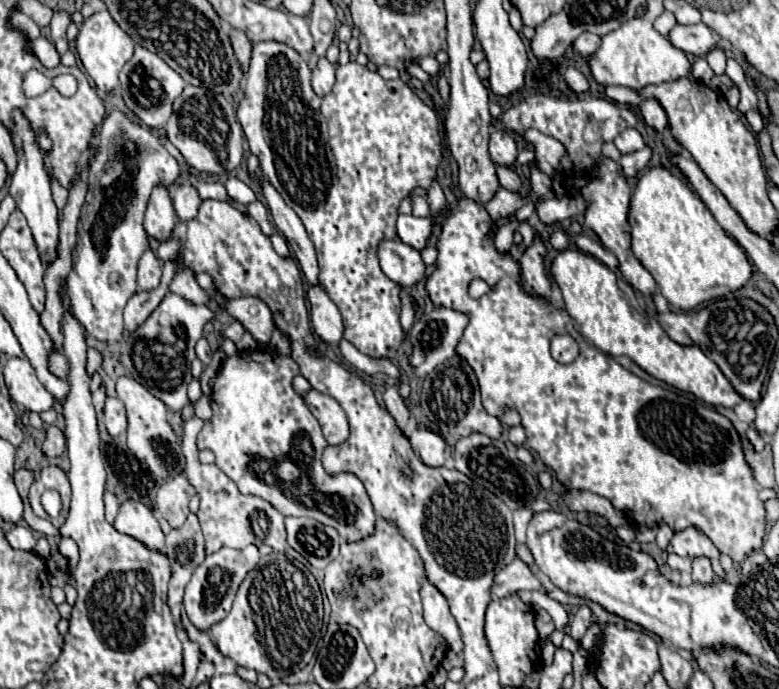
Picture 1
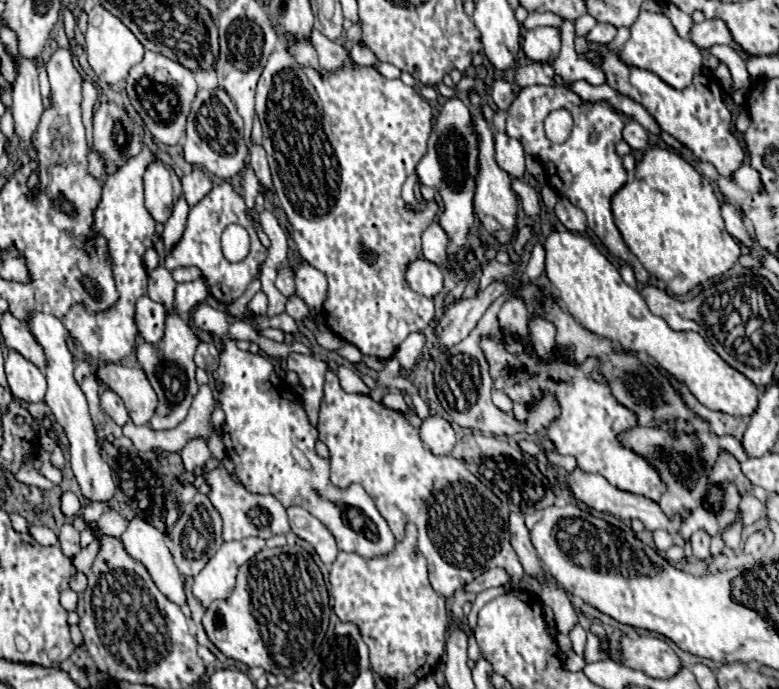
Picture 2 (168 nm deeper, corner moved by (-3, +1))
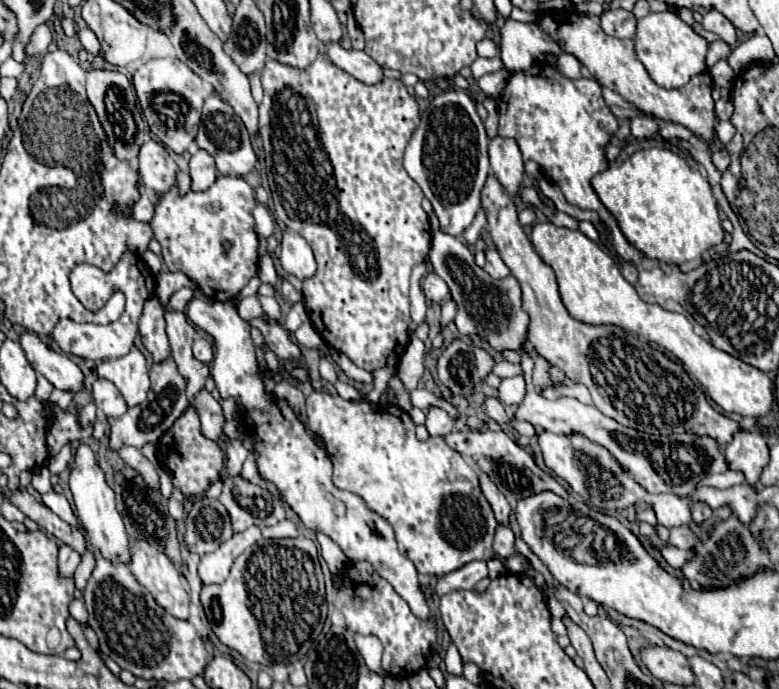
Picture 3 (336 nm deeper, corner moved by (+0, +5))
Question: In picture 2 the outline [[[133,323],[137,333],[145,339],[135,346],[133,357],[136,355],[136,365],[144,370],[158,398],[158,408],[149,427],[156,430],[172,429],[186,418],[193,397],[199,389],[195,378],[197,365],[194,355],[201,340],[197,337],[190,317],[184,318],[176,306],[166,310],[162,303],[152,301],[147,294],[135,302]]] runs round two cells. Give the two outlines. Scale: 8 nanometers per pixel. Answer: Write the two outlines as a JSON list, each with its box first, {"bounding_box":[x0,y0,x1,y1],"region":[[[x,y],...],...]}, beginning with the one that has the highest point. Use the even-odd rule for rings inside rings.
[{"bounding_box":[133,294,167,343],"region":[[[144,294],[135,302],[133,323],[137,333],[148,343],[158,343],[164,336],[167,310],[162,303],[152,301]]]},{"bounding_box":[133,306,200,429],"region":[[[173,306],[166,312],[162,339],[158,343],[144,341],[135,346],[133,357],[136,355],[136,359],[138,359],[135,363],[141,370],[144,370],[146,378],[154,388],[154,392],[157,393],[158,408],[149,424],[152,429],[172,429],[186,418],[193,397],[199,389],[195,378],[197,365],[194,362],[194,355],[200,341],[190,317],[184,318],[177,307]]]}]

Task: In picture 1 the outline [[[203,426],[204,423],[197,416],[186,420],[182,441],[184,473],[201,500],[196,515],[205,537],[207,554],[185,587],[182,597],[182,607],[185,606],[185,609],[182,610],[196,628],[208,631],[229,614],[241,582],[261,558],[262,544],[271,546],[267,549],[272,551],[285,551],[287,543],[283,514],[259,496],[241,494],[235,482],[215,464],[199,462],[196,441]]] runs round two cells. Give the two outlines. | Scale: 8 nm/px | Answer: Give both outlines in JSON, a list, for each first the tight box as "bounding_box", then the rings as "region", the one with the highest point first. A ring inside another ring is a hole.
[{"bounding_box":[182,416,287,554],"region":[[[197,416],[186,420],[182,452],[185,457],[184,473],[201,500],[196,515],[203,537],[205,537],[206,554],[213,554],[224,547],[243,549],[248,544],[254,544],[259,548],[263,548],[262,544],[267,544],[267,546],[271,546],[267,549],[272,551],[287,550],[285,516],[277,512],[267,500],[263,500],[259,496],[241,494],[235,482],[215,464],[199,462],[196,441],[203,426],[204,423]]]},{"bounding_box":[182,544,262,631],"region":[[[248,544],[243,549],[224,547],[218,552],[207,555],[205,561],[193,571],[192,578],[184,590],[182,597],[182,609],[186,612],[189,621],[191,621],[199,630],[208,631],[213,624],[223,620],[230,609],[236,592],[240,588],[241,582],[245,579],[248,572],[256,567],[261,558],[262,550],[254,544]]]}]

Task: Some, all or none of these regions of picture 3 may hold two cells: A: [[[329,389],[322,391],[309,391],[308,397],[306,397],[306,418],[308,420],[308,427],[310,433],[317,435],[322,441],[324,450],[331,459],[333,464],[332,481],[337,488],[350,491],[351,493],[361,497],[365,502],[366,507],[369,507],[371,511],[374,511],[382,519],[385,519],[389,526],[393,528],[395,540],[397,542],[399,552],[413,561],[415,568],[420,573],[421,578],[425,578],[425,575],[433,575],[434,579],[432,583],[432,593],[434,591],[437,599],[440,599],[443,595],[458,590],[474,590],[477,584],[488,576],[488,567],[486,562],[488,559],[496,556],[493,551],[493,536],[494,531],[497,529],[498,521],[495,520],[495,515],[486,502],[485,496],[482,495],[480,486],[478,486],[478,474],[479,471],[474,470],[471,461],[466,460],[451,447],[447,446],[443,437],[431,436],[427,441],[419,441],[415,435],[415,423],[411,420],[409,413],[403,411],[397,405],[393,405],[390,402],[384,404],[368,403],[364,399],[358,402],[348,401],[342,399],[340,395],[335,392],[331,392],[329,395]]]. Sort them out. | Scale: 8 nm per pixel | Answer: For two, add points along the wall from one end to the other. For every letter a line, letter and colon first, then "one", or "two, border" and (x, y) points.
A: two, border (486, 561), (481, 559), (471, 560), (434, 579)

